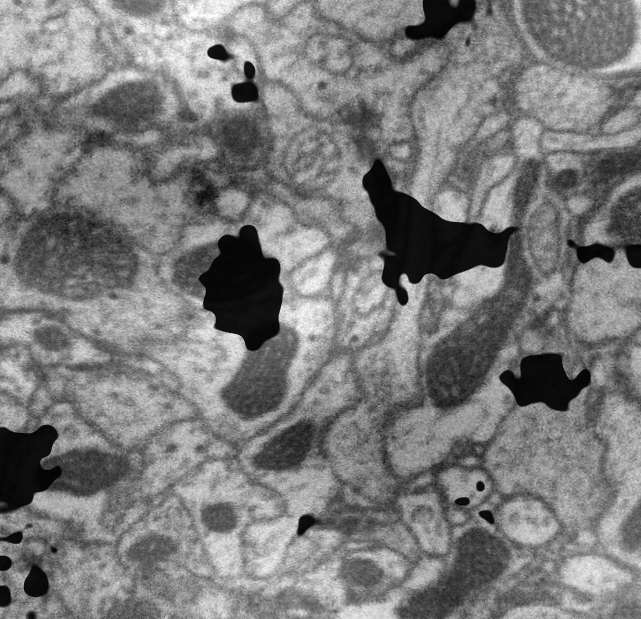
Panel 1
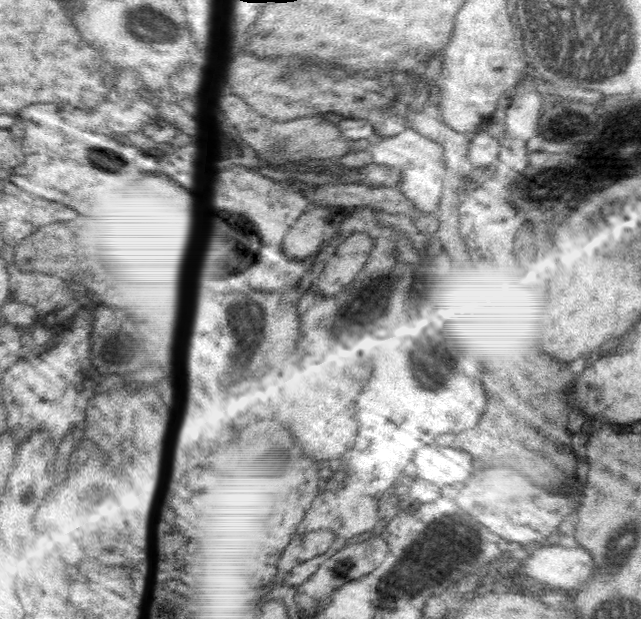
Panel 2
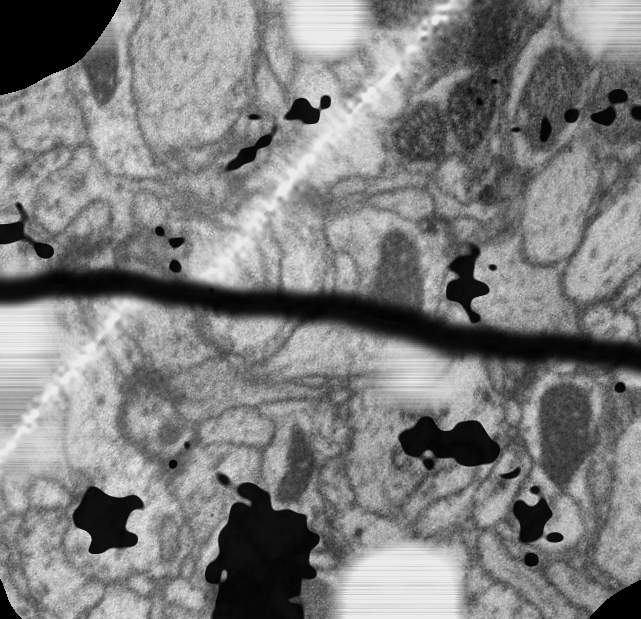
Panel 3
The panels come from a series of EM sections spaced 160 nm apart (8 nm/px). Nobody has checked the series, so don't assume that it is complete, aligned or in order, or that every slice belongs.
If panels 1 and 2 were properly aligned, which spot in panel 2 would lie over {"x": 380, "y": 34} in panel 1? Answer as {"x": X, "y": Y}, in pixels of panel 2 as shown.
{"x": 372, "y": 47}

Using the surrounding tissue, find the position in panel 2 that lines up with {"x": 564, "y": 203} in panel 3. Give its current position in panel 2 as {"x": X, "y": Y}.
{"x": 577, "y": 322}

